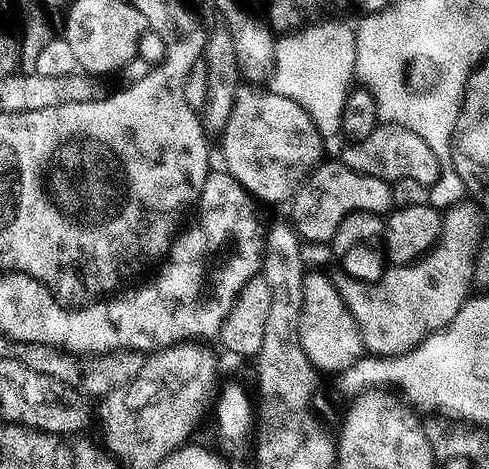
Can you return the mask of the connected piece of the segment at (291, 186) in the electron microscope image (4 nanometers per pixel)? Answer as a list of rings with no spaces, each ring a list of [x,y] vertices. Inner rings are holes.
[[[238,87],[235,94],[235,106],[231,106],[231,118],[227,118],[227,126],[220,133],[221,156],[225,159],[224,171],[237,179],[237,183],[254,201],[262,200],[265,204],[281,204],[292,201],[293,195],[305,182],[305,177],[322,163],[321,144],[323,138],[319,130],[311,122],[305,110],[291,98],[283,98],[272,90],[256,92],[253,88]]]

